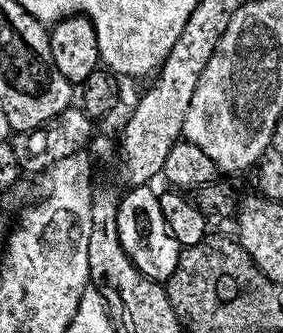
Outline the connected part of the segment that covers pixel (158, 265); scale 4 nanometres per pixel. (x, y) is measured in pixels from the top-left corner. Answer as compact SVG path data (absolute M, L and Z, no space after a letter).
M149 184L135 185L126 198L118 201L118 230L120 243L132 259L134 266L142 272L149 281L165 283L176 271L180 246L170 234L168 223L164 223L164 211L160 211L158 193L150 190Z

